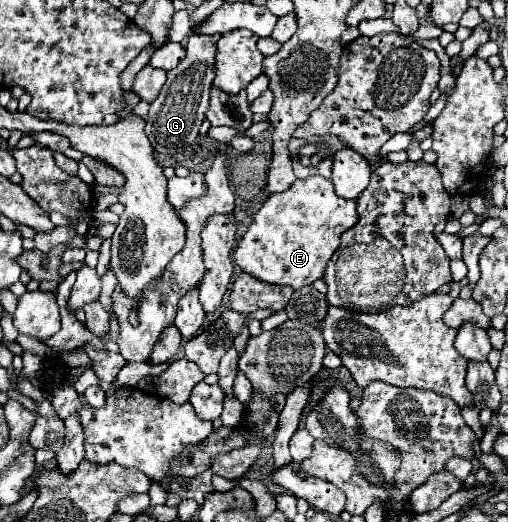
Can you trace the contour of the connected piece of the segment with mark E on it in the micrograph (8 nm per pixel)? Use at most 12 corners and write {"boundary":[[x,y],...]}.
{"boundary":[[311,175],[271,195],[233,253],[265,283],[325,275],[357,201]]}

